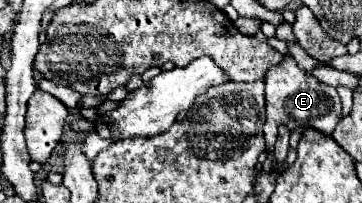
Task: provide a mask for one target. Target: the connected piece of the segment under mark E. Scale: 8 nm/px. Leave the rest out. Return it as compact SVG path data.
M287 54L281 64L269 68L265 74L265 100L267 100L267 122L263 126L267 158L273 162L273 146L277 138L277 128L285 124L289 130L299 126L311 126L323 134L331 134L341 122L341 98L333 86L319 82L313 74L301 70L297 62Z

